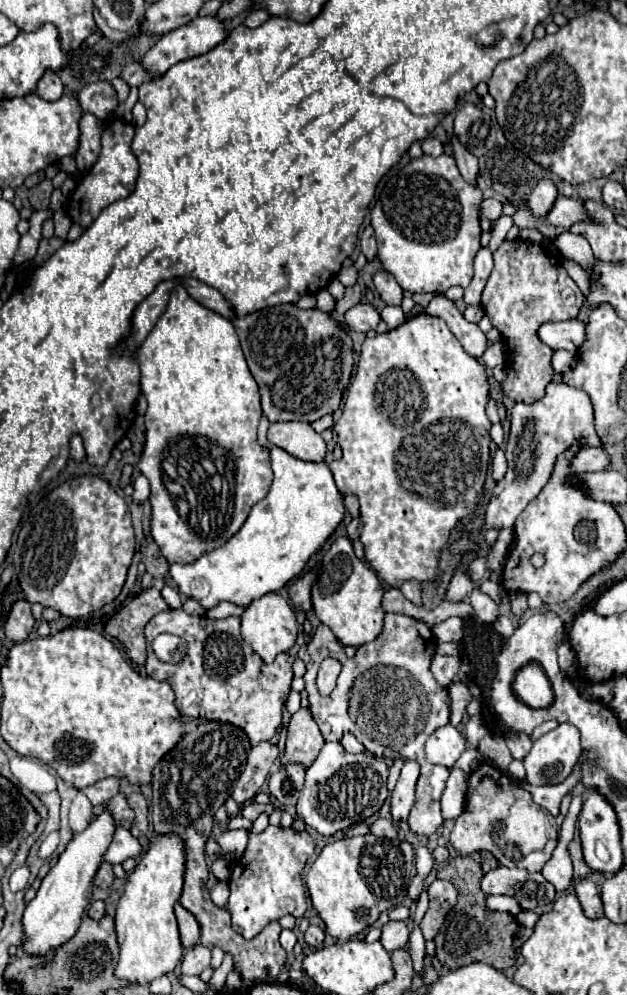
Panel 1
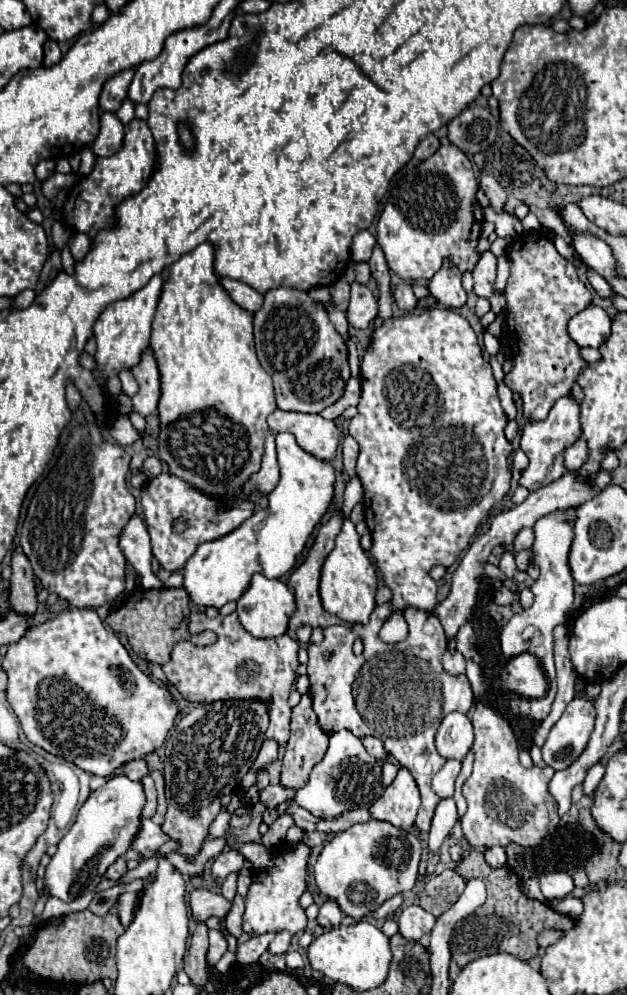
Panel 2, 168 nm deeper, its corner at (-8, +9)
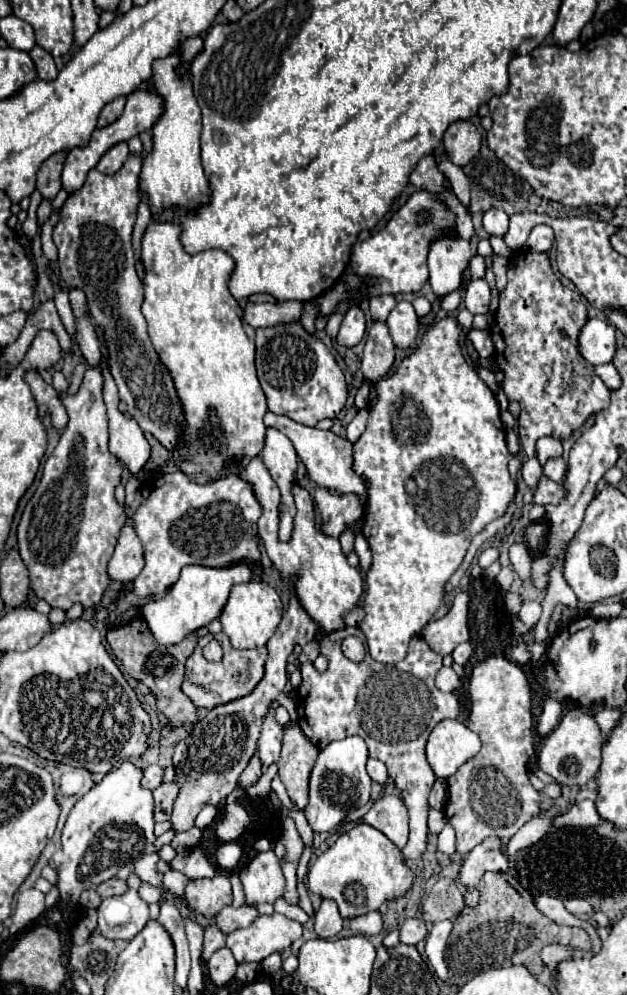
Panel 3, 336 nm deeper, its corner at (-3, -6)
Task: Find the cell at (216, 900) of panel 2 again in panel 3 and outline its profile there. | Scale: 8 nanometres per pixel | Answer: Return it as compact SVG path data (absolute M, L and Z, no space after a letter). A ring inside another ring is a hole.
M243 905L239 909L233 909L233 907L225 907L221 909L217 915L215 915L215 925L223 931L223 933L231 933L239 927L247 927L259 913L249 907L249 905Z

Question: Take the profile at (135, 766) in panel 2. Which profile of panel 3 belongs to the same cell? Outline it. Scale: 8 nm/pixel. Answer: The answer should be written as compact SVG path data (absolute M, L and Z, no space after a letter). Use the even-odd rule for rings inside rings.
M157 765L145 767L145 769L143 769L143 779L141 779L143 787L147 787L147 789L159 787L159 785L161 785L161 775L163 775L163 769L161 769L161 767L157 767Z

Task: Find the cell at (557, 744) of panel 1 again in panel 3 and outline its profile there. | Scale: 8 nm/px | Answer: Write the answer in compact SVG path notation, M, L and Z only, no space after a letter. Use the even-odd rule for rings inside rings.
M571 709L563 715L559 725L547 737L539 753L539 767L561 785L585 785L599 771L601 747L603 747L603 739L595 719L583 713L581 709Z

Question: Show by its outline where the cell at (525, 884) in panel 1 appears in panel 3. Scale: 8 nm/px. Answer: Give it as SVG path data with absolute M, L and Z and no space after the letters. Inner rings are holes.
M565 899L563 905L567 907L567 911L571 911L573 915L577 917L583 917L583 915L589 915L591 913L591 903L587 899Z

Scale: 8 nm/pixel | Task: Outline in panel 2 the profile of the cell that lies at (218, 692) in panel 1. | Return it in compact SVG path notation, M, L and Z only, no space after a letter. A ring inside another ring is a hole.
M192 612L188 618L188 630L192 634L200 634L202 630L212 630L218 636L218 642L212 646L196 646L192 642L180 642L172 650L172 658L164 664L164 672L168 680L176 686L176 690L194 704L216 702L216 700L256 700L270 698L270 726L266 736L276 740L280 748L286 746L290 734L290 706L288 696L296 680L298 668L298 642L288 634L276 638L254 638L250 632L242 628L236 612L228 616L208 618L204 612Z

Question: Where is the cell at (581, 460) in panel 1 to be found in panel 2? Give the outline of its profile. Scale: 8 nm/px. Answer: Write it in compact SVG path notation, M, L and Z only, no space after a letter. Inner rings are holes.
M582 436L572 446L568 446L564 450L564 466L570 472L580 468L580 464L584 464L586 458L588 458L588 446L586 446L586 440Z

